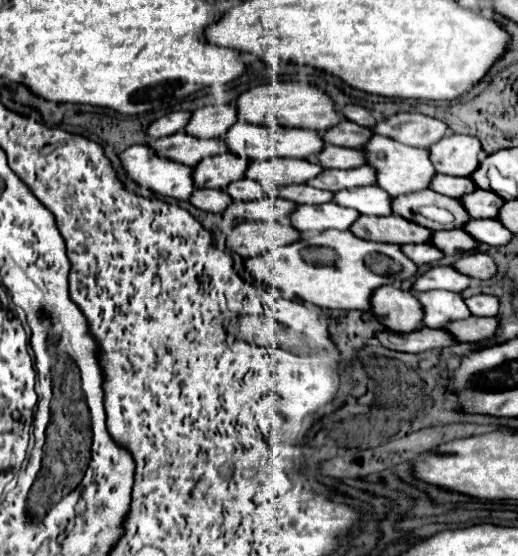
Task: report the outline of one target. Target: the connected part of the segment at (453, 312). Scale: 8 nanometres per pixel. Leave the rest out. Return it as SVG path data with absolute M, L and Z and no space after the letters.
M428 290L418 294L418 300L424 306L424 324L428 328L442 328L448 322L470 318L464 298L448 290Z

